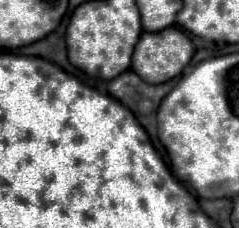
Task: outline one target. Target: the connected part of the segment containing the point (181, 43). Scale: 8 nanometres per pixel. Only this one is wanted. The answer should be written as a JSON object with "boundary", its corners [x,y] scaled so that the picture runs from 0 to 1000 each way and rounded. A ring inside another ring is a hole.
{"boundary":[[[728,114],[678,140],[594,140],[561,211],[552,307],[619,368],[678,368],[745,333],[803,237],[795,167]]]}

